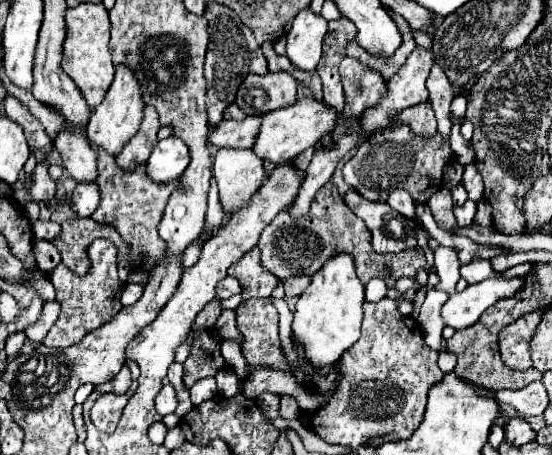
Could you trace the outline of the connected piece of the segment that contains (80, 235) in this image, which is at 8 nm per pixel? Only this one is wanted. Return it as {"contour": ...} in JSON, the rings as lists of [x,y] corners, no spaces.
{"contour":[[[73,218],[65,220],[63,224],[63,236],[59,242],[55,242],[61,262],[75,274],[85,274],[89,270],[89,260],[87,260],[87,246],[95,238],[109,238],[113,244],[119,248],[119,268],[129,266],[129,254],[127,254],[127,244],[111,224],[99,224],[93,218]]]}

